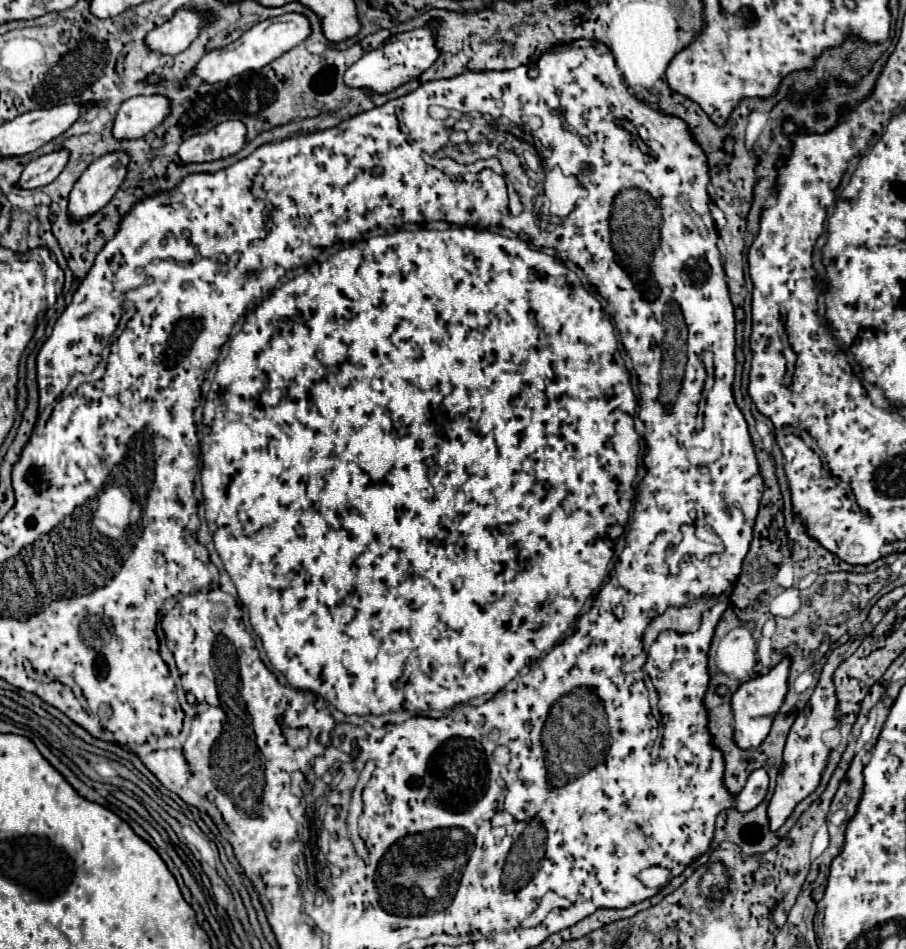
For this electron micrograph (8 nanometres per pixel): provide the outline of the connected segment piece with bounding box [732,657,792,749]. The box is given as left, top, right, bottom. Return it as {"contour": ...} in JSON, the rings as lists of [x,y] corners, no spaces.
{"contour":[[[784,657],[776,667],[772,667],[766,675],[754,677],[740,685],[740,689],[732,697],[732,711],[734,711],[734,741],[742,749],[758,747],[770,733],[774,715],[778,713],[784,697],[788,693],[788,671],[790,671],[790,657]]]}

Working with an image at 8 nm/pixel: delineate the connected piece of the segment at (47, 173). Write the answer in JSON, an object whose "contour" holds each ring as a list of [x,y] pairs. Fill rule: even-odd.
{"contour":[[[58,149],[52,153],[46,153],[34,161],[30,161],[20,177],[20,183],[24,189],[38,189],[48,183],[52,183],[66,167],[70,157],[68,149]]]}

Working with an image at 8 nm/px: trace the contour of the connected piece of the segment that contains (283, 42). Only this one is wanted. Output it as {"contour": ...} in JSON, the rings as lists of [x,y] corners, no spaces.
{"contour":[[[286,13],[286,15],[280,15],[280,17],[260,21],[252,29],[242,33],[230,45],[222,47],[222,49],[208,51],[200,59],[200,65],[196,65],[196,75],[202,81],[228,81],[234,75],[240,75],[240,73],[246,73],[246,71],[258,71],[264,65],[278,59],[280,55],[284,55],[286,51],[290,51],[292,47],[300,45],[304,39],[308,39],[310,33],[312,33],[310,21],[300,13]]]}

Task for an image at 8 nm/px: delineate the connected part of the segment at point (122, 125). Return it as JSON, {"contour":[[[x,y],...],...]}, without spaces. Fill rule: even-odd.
{"contour":[[[138,95],[122,103],[114,121],[114,137],[138,139],[156,129],[168,115],[170,99],[164,95]]]}

